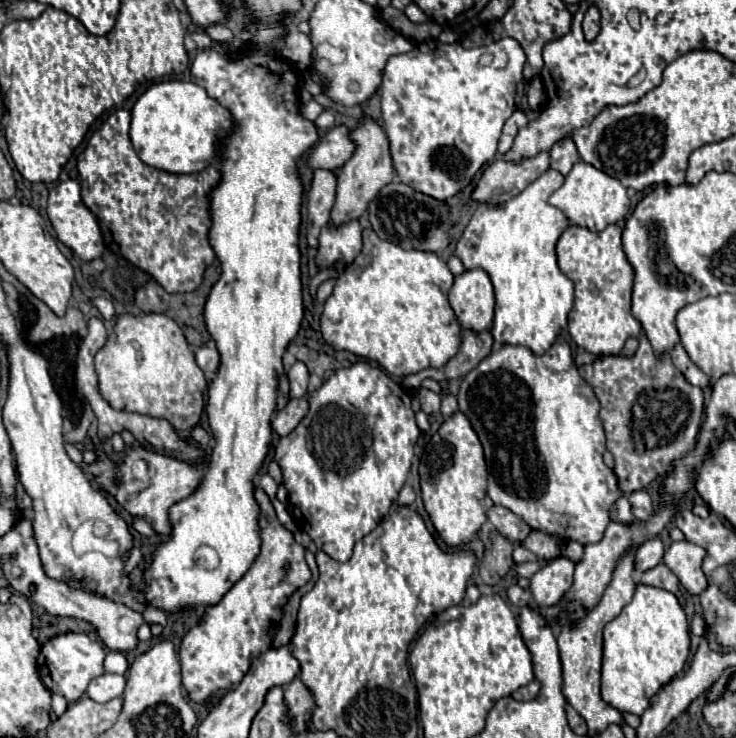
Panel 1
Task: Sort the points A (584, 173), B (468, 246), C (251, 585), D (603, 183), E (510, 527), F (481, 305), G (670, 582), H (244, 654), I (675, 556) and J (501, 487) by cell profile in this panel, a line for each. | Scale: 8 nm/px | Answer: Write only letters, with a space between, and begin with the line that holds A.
A D
B
C H
E
F
G
I
J

